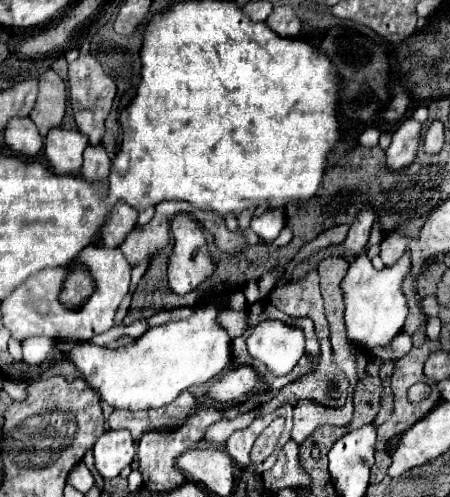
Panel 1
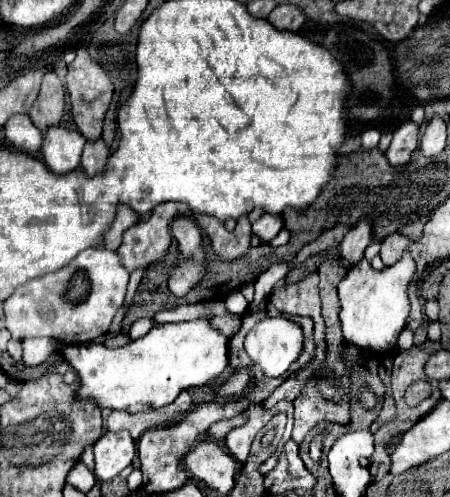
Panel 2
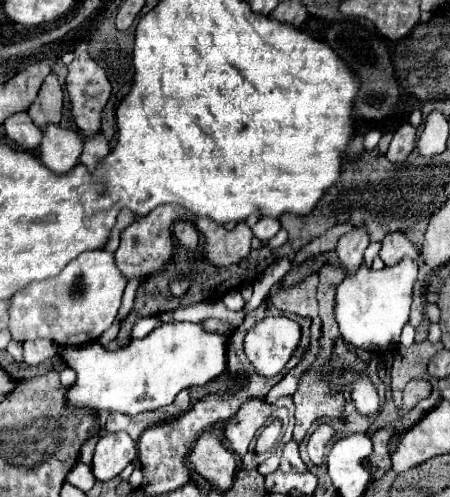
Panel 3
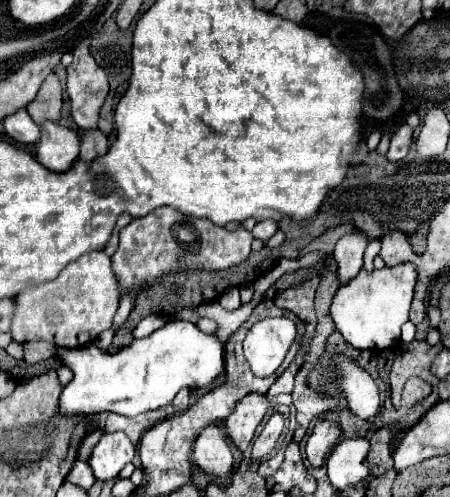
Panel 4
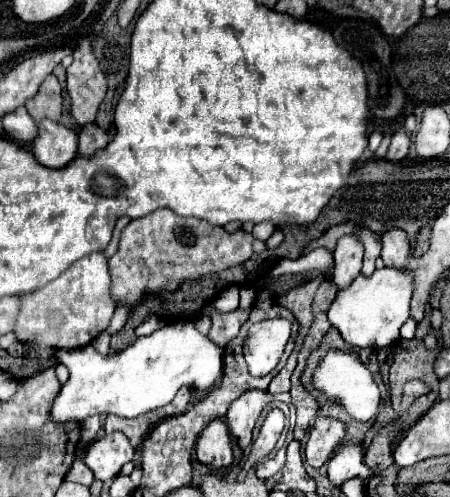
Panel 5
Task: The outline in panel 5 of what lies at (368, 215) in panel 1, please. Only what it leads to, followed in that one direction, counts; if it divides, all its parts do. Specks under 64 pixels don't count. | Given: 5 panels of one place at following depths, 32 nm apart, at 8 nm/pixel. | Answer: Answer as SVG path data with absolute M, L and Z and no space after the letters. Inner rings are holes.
M344 236L338 240L338 246L334 250L336 264L330 274L330 280L338 292L348 288L354 282L354 278L360 274L362 254L364 254L364 248L354 236Z

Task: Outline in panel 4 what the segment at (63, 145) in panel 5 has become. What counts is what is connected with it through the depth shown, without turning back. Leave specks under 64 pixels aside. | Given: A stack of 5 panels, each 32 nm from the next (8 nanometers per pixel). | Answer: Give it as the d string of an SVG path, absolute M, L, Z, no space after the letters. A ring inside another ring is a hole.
M48 120L40 126L40 140L36 142L34 152L40 164L54 172L64 172L78 158L80 134Z

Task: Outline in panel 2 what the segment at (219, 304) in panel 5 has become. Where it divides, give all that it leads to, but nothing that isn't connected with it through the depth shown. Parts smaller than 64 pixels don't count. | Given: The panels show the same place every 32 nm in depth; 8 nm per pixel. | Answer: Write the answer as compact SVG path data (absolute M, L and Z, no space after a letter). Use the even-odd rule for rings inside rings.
M238 290L230 292L230 294L224 298L224 304L226 304L226 308L228 308L230 312L234 312L234 314L242 314L242 312L246 312L246 308L248 308L246 298L244 298Z

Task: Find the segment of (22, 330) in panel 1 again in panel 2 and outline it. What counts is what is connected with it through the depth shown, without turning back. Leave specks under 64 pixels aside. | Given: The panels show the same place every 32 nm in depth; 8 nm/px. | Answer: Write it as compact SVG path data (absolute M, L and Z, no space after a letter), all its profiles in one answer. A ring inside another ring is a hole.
M90 248L78 254L68 266L60 268L54 274L46 274L44 278L34 278L20 286L6 302L6 328L10 330L14 340L26 340L26 338L38 338L46 336L52 340L58 340L62 344L84 344L92 342L94 338L108 332L112 318L116 316L118 308L124 302L126 284L128 284L128 272L120 266L120 258L116 252L110 252L106 248ZM82 272L86 280L90 282L88 294L80 302L70 302L66 298L70 280Z

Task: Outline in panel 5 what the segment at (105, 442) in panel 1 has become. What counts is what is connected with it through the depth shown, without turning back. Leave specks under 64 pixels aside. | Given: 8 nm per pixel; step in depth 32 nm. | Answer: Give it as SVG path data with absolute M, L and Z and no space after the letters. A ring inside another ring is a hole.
M122 432L106 434L100 440L88 444L86 450L76 452L78 458L88 464L96 480L112 480L126 462L132 460L134 448Z

